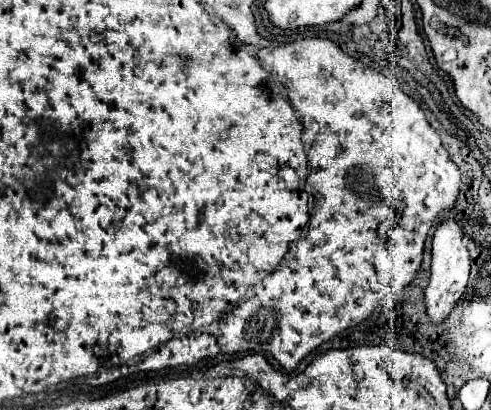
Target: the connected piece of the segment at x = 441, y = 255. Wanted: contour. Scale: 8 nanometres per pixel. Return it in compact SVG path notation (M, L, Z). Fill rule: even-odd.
M447 220L437 226L433 236L433 260L431 260L431 278L425 288L425 308L431 324L441 324L449 312L455 308L457 300L463 296L469 278L469 250L463 242L463 232L459 222Z

